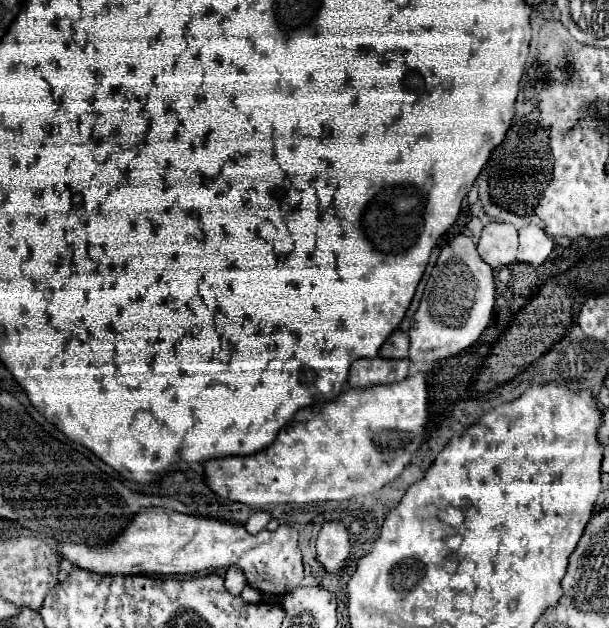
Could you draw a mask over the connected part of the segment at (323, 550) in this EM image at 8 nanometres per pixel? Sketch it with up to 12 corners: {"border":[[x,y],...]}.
{"border":[[325,522],[317,558],[337,572],[351,549],[343,522]]}

